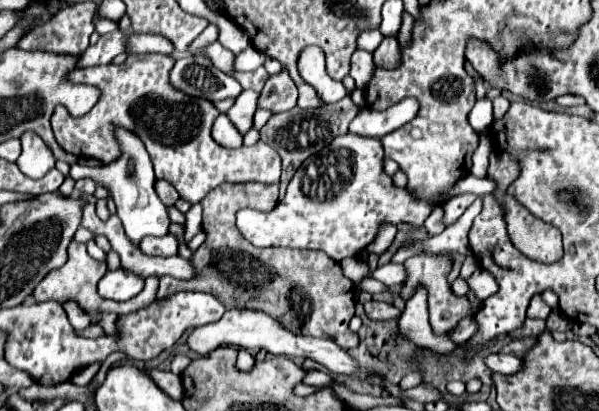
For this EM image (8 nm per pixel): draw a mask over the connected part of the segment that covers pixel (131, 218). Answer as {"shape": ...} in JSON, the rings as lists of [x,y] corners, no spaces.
{"shape":[[[116,127],[114,135],[120,145],[120,157],[114,159],[114,163],[106,163],[96,168],[75,163],[70,167],[69,176],[74,181],[86,177],[91,178],[98,185],[104,185],[110,191],[110,197],[114,199],[118,207],[118,217],[122,221],[125,233],[134,245],[135,239],[142,239],[143,235],[154,235],[154,237],[166,235],[170,219],[168,219],[164,203],[156,197],[156,191],[154,191],[156,177],[154,177],[154,169],[150,163],[150,155],[142,139],[138,139],[134,131],[126,131],[124,127]]]}

